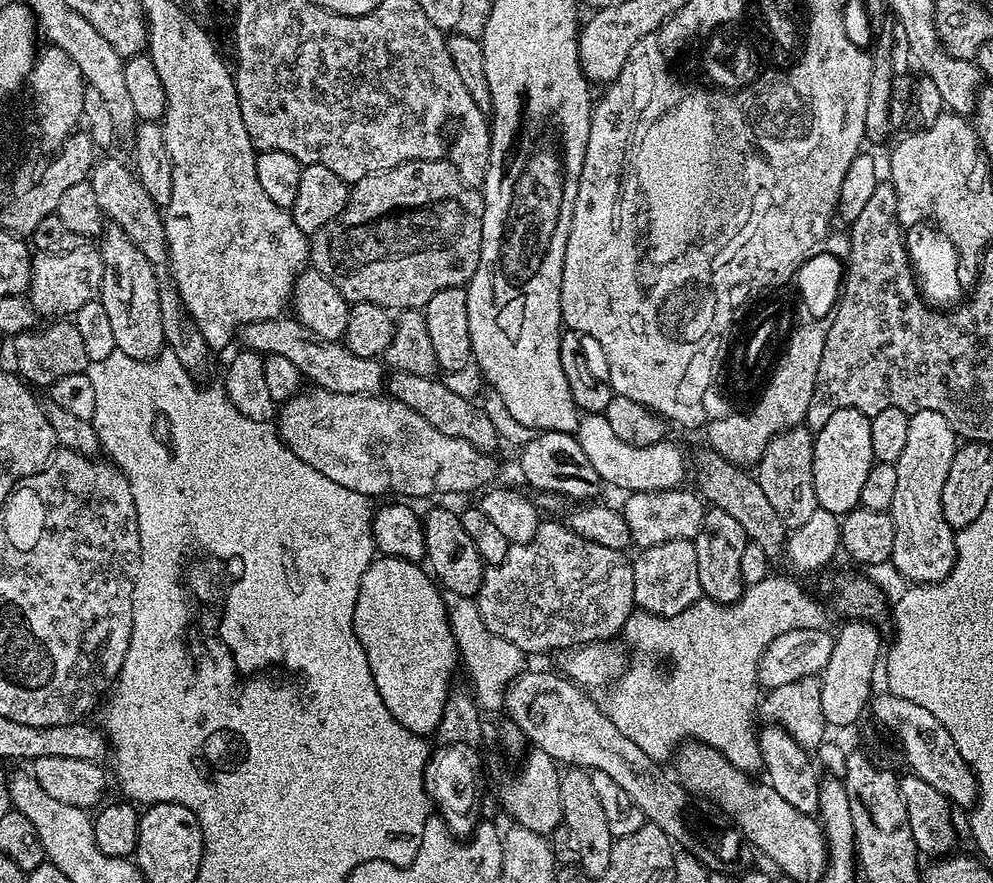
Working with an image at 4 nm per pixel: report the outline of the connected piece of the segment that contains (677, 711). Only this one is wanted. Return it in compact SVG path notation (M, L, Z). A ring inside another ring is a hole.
M770 574L762 582L757 584L749 584L745 587L744 592L732 604L719 604L707 598L701 598L694 601L686 610L682 610L680 614L673 616L655 616L649 612L642 612L639 610L633 611L630 617L624 623L624 631L622 639L633 648L636 653L632 656L632 665L625 667L620 675L616 677L614 683L607 689L608 704L606 703L606 711L610 721L614 722L621 730L622 734L626 734L627 738L644 750L650 758L664 762L668 756L673 755L674 749L681 742L696 741L711 745L722 753L726 759L734 766L738 766L738 770L749 774L763 773L764 763L762 762L762 750L760 749L760 742L758 739L757 729L752 729L752 715L755 717L758 712L758 681L756 678L756 671L760 665L762 654L766 650L766 646L770 646L770 642L774 638L778 638L778 634L786 634L786 630L814 630L815 628L824 628L824 608L799 584L796 580L791 580L788 576L776 576L777 574ZM664 659L668 659L668 672L663 672L660 669L660 663Z

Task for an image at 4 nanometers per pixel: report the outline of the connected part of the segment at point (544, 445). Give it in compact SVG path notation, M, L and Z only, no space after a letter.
M537 432L536 437L519 449L520 472L532 490L553 492L569 501L592 502L602 489L598 470L586 459L582 446L570 432Z

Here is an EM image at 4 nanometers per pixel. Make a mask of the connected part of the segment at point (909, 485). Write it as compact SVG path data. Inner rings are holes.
M918 410L908 417L910 427L902 458L898 458L898 483L890 515L894 522L893 564L905 581L936 584L950 572L956 561L956 532L942 518L942 486L958 447L956 431L934 410Z

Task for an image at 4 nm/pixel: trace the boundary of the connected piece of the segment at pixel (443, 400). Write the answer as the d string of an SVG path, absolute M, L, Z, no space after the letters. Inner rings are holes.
M393 371L387 377L386 392L391 399L401 400L406 406L410 406L410 410L422 414L422 418L426 418L426 422L430 422L434 430L442 430L442 434L450 434L450 438L462 438L470 442L470 446L483 452L492 454L497 451L495 448L498 437L488 413L476 400L467 400L446 390L443 379Z

